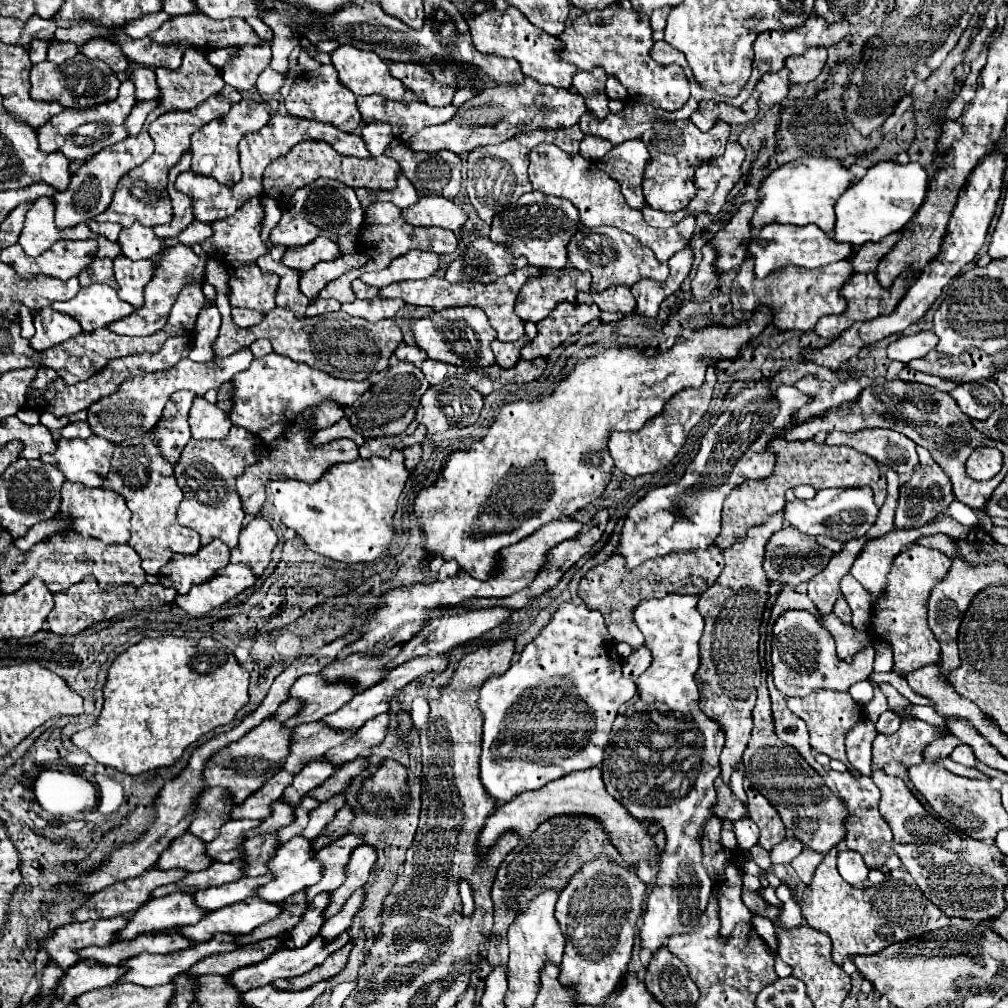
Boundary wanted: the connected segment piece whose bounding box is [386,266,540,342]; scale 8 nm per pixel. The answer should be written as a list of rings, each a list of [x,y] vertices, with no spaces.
[[[526,266],[522,270],[510,272],[502,278],[498,278],[492,284],[476,284],[476,282],[466,282],[460,280],[456,284],[448,284],[444,278],[428,278],[428,280],[406,280],[400,284],[390,284],[386,286],[386,298],[396,298],[400,296],[408,304],[418,304],[418,306],[430,306],[434,310],[442,310],[448,306],[478,306],[488,314],[490,326],[498,332],[498,340],[502,342],[514,342],[524,334],[524,322],[514,314],[514,302],[524,286],[528,276],[540,274],[540,268],[536,266]]]

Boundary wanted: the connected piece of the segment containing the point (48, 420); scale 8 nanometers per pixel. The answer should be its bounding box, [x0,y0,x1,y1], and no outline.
[40,412,70,432]

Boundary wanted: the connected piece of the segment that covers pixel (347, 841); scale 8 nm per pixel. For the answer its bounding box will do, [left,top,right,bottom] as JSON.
[304,836,362,902]

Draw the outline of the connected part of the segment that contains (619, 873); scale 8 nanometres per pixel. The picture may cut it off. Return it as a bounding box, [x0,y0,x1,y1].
[556,858,646,1004]

